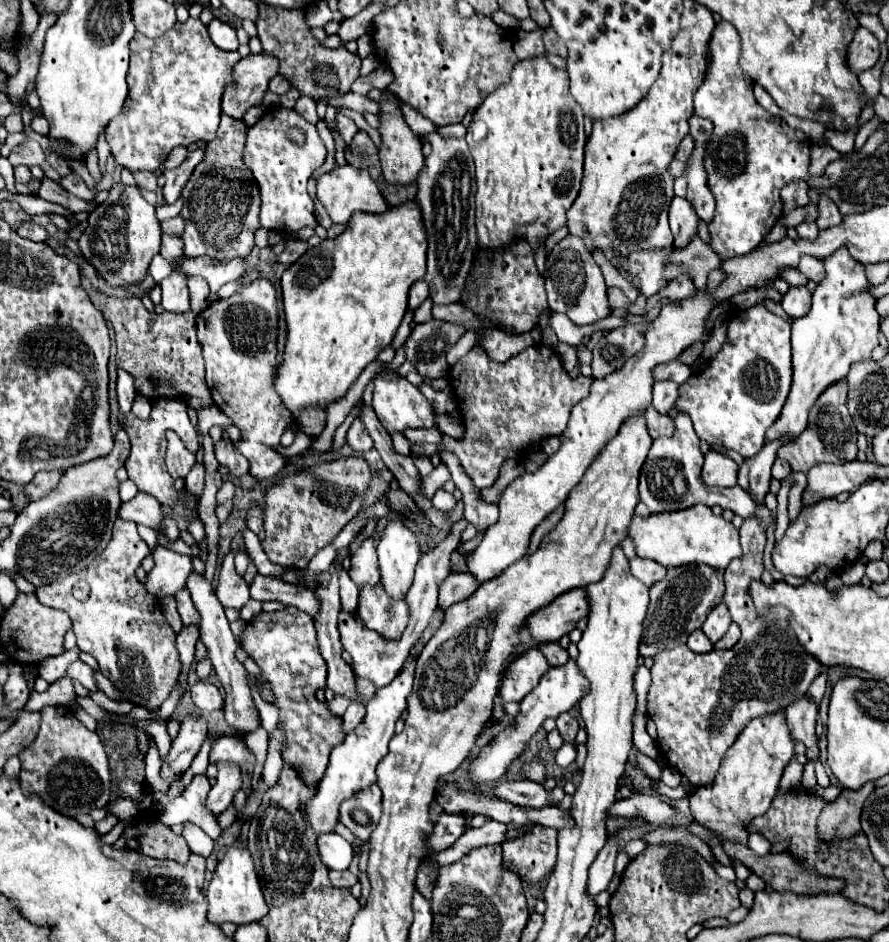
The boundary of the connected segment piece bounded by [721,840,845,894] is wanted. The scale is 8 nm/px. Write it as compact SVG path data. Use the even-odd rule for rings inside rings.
M721 840L721 844L723 844L723 848L725 848L725 852L729 856L741 860L749 870L753 870L759 878L763 878L777 892L793 892L793 894L823 894L823 892L829 892L829 894L835 894L841 888L845 888L845 880L825 878L825 876L821 876L817 872L809 872L807 868L801 868L801 864L797 864L797 860L789 858L787 852L759 856L753 850L749 850L747 846L741 846L741 844L731 844L731 842L723 842L723 840Z

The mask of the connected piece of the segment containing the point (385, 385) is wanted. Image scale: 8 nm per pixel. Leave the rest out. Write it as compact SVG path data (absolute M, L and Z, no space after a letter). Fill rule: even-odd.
M387 372L377 374L375 390L373 390L373 410L377 412L379 422L389 434L403 432L407 428L433 428L435 426L431 402L411 382L407 382L407 378L401 378L393 372L389 376Z

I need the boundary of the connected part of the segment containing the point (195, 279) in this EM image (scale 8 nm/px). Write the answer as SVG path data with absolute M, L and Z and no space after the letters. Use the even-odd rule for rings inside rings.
M189 276L187 284L189 284L189 290L191 290L191 312L199 314L207 308L205 300L207 300L207 294L209 294L209 284L201 276Z

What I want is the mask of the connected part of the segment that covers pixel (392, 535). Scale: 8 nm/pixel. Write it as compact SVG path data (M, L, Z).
M389 522L377 544L377 554L383 588L393 596L393 600L403 600L421 558L417 534L403 522Z

